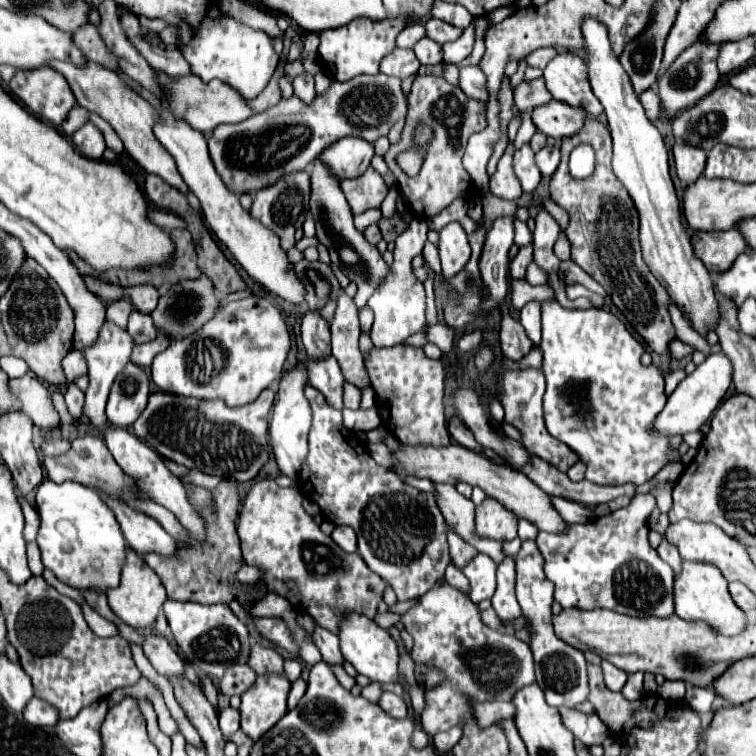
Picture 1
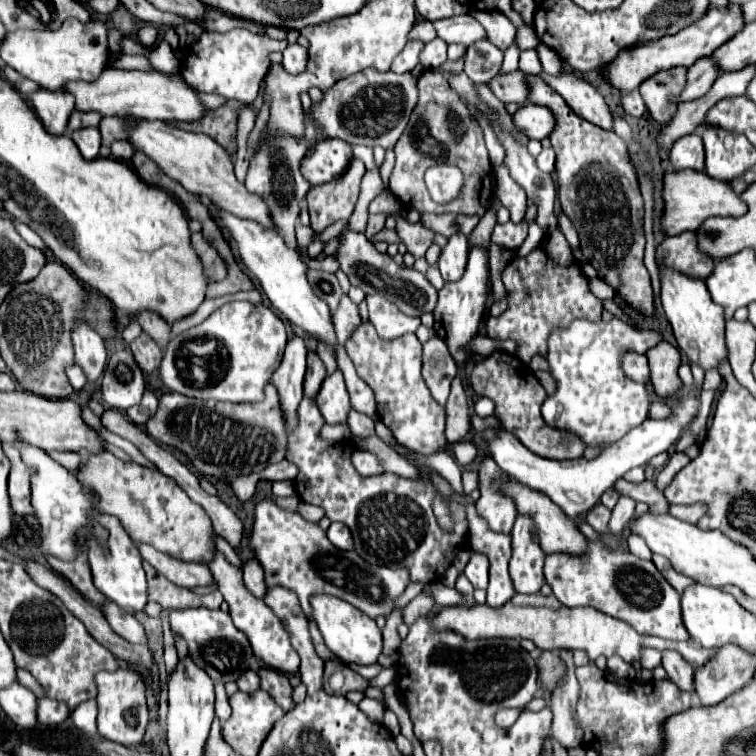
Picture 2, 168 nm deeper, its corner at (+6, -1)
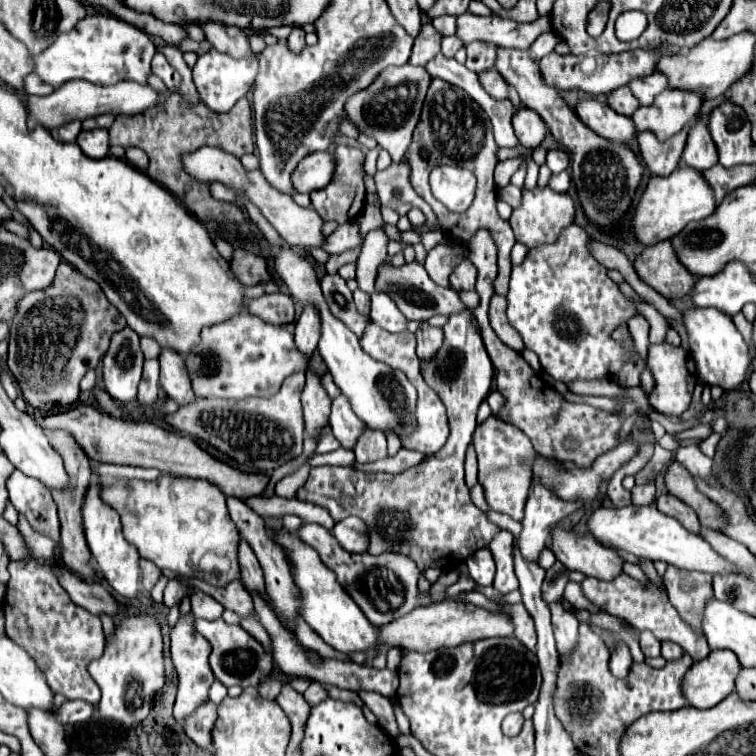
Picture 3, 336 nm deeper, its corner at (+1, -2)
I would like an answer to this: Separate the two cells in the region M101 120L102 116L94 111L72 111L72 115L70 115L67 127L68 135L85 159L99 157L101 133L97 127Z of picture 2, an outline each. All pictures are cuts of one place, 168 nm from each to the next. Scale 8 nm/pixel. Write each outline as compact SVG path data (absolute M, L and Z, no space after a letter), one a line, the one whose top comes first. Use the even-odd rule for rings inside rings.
M72 111L68 121L67 131L80 130L81 128L98 127L102 116L98 112L78 112Z
M97 127L81 128L68 132L70 139L73 140L78 151L85 159L94 159L99 157L98 150L101 147L101 133Z

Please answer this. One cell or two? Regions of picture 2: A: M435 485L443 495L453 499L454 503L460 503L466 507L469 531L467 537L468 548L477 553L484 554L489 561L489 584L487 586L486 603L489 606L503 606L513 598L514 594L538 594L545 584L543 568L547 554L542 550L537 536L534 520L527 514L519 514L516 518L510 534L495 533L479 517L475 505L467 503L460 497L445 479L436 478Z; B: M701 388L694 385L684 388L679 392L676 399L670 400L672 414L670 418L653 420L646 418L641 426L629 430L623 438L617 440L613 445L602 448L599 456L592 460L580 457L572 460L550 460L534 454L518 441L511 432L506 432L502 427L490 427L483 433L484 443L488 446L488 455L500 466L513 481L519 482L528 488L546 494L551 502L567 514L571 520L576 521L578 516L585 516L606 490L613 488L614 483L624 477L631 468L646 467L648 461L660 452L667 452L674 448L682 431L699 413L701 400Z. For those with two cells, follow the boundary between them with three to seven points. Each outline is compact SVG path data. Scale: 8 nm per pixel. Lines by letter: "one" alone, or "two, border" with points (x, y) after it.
A: two, border (509, 534), (510, 556), (508, 560), (508, 573), (516, 592)
B: one

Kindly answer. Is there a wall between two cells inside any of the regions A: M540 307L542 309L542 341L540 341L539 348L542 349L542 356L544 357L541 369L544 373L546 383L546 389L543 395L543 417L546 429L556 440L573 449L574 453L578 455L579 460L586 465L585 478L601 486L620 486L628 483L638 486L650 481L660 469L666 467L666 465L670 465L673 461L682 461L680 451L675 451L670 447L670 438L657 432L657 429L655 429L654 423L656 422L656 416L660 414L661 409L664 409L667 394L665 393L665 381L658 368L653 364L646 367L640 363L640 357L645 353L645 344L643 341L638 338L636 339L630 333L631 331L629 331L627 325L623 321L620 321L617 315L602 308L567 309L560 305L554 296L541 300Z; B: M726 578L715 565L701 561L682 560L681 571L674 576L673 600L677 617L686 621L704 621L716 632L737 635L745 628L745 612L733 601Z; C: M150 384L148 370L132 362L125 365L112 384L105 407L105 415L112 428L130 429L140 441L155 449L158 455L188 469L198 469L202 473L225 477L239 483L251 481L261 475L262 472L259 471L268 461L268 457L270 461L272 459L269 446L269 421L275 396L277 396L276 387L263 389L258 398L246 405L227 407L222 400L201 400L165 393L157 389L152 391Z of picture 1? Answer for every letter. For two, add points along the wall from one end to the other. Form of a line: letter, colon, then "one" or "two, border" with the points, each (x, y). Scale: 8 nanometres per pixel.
A: one
B: one
C: two, border (152, 391), (148, 395), (143, 409), (130, 425), (130, 428)

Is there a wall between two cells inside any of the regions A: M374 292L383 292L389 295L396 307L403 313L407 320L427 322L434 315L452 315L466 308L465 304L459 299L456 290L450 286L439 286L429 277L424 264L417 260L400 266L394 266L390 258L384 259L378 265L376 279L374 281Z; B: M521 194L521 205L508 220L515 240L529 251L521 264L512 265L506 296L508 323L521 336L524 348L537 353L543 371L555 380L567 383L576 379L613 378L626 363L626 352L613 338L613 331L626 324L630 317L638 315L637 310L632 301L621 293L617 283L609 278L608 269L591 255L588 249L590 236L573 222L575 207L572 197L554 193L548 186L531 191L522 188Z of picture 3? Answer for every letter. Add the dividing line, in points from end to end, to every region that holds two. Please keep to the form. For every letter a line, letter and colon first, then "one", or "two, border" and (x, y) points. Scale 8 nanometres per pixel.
A: one
B: two, border (573, 224), (568, 224), (552, 242), (539, 244), (529, 249)

